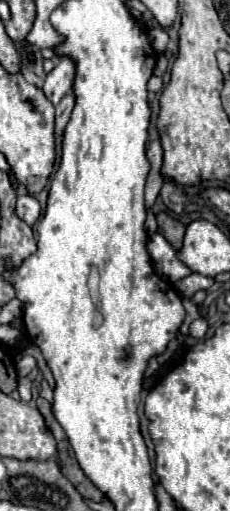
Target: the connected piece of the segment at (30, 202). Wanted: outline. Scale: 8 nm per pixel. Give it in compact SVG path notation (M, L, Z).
M23 195L17 199L17 215L27 225L35 225L35 221L41 215L41 205L33 195Z

